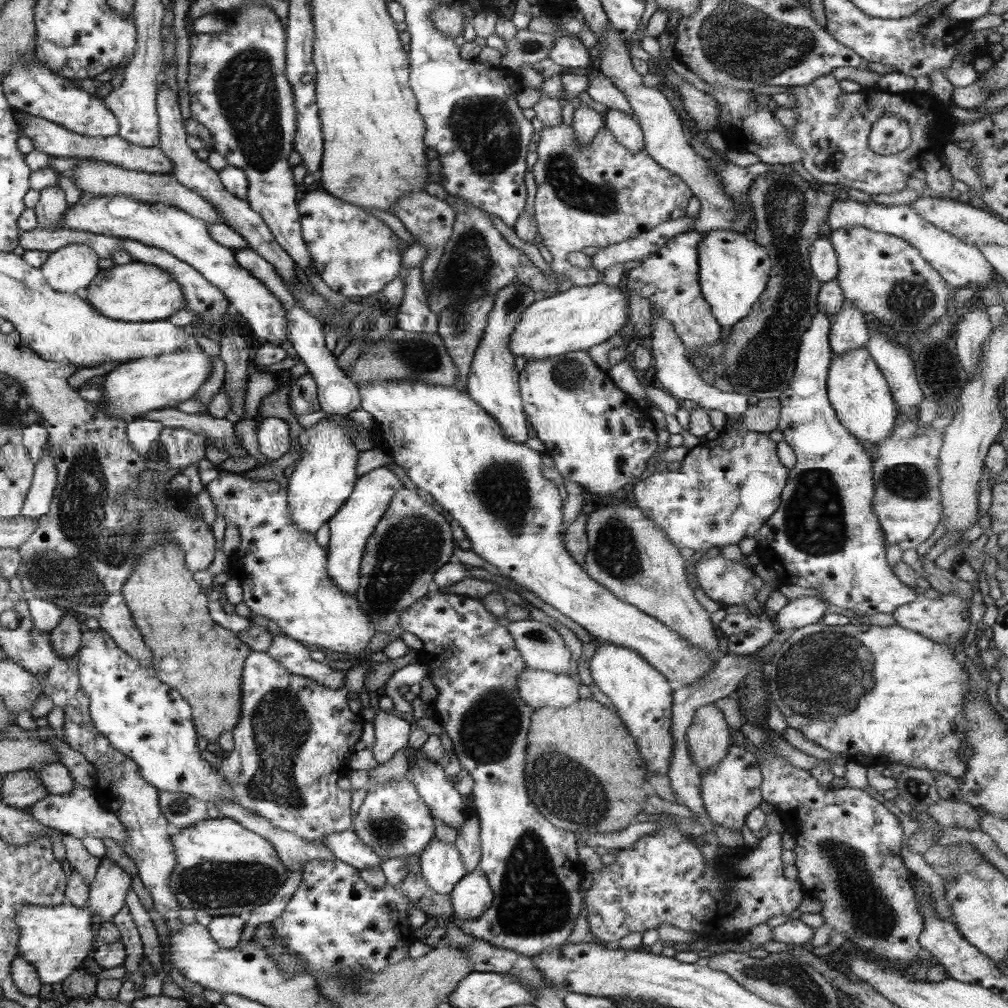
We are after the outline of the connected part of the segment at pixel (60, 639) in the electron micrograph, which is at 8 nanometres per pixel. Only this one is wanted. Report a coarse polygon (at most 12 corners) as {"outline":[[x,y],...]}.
{"outline":[[63,615],[49,632],[64,658],[74,656],[83,632],[76,615]]}

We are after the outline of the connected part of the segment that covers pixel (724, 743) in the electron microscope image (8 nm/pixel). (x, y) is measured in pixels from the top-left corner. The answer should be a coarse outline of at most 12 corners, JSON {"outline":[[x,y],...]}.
{"outline":[[715,703],[699,706],[687,728],[689,753],[701,774],[732,744]]}

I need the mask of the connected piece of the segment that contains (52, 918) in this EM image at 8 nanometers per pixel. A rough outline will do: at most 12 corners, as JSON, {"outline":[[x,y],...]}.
{"outline":[[88,908],[16,914],[19,954],[43,984],[66,981],[93,950]]}

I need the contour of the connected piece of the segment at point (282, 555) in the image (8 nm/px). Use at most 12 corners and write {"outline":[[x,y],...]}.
{"outline":[[218,473],[243,601],[286,636],[358,656],[375,628],[295,526],[287,487]]}

